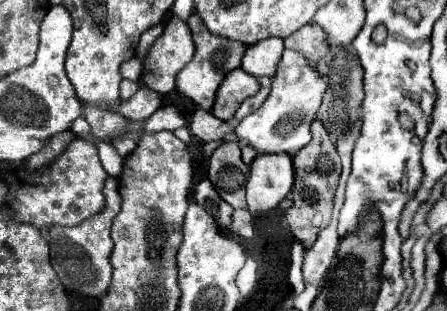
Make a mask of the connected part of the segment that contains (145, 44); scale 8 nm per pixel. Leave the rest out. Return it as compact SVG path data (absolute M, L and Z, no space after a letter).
M159 22L159 24L155 24L153 28L149 28L147 32L143 32L141 34L141 42L139 42L139 46L137 46L137 56L139 58L145 58L145 54L147 54L147 50L149 50L149 46L159 38L159 34L163 32L163 22Z

